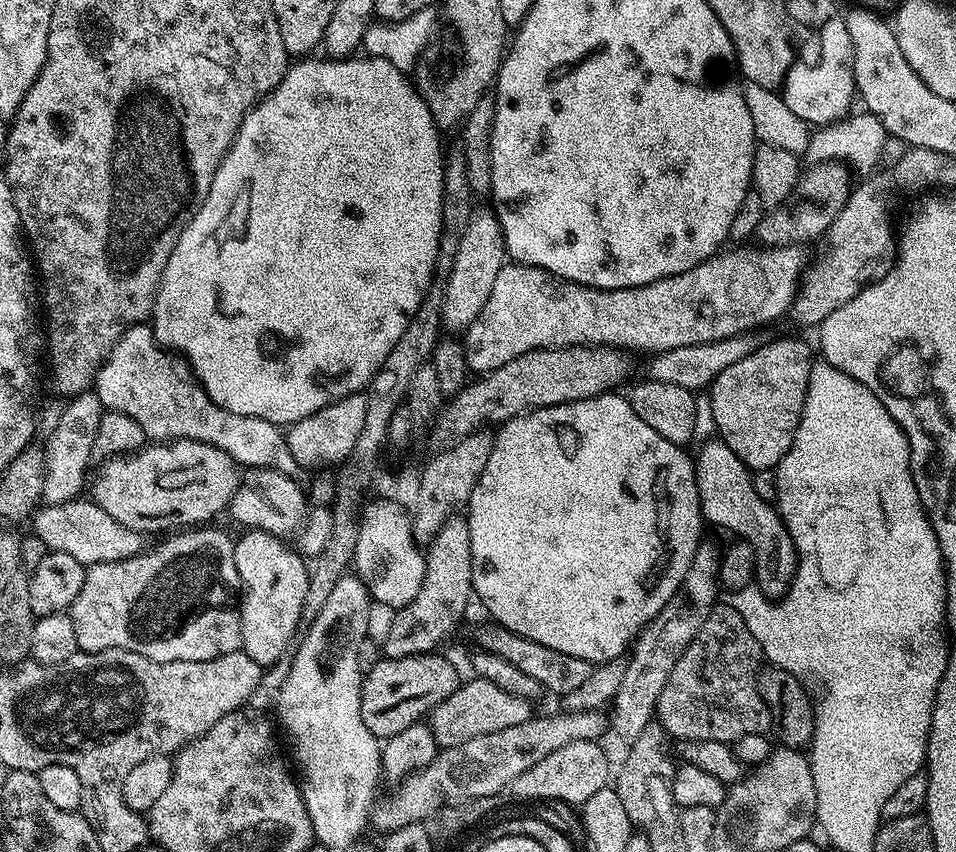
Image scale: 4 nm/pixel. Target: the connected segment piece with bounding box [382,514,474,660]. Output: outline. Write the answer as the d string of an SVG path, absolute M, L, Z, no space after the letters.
M460 514L449 515L438 534L427 545L425 576L417 596L393 618L393 628L382 644L387 659L423 656L437 651L436 648L452 632L460 615L468 608L468 599L473 599L472 555L470 554L470 530L467 519Z

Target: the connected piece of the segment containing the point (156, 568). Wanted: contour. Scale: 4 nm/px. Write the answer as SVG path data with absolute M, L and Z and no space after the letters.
M196 526L193 532L180 532L177 536L172 536L169 540L164 540L161 544L156 544L153 546L149 552L144 552L141 556L130 556L131 554L125 555L121 560L112 560L112 561L102 561L100 563L91 565L85 571L84 581L82 582L82 590L78 590L78 598L74 603L72 603L72 607L70 609L70 615L72 617L72 622L74 624L74 634L76 635L76 646L79 651L82 652L110 652L114 648L121 648L122 650L126 650L127 652L136 652L139 656L145 656L147 660L156 660L159 664L165 664L166 662L174 662L175 660L213 660L214 658L218 658L219 656L225 656L226 654L230 654L231 652L241 651L242 648L242 630L240 629L240 613L238 611L237 605L235 603L231 604L228 601L228 588L224 585L224 580L220 577L220 559L225 559L226 556L226 548L224 552L224 548L220 544L224 544L228 540L228 536L224 532L219 532L216 528L208 528L212 526Z

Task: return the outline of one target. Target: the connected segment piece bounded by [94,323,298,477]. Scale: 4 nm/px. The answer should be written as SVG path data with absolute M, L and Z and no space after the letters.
M147 323L136 324L127 328L120 341L112 347L103 366L96 371L94 391L105 409L130 414L138 426L142 426L145 437L152 442L171 442L174 440L201 440L203 444L212 444L231 456L237 465L244 464L248 470L276 469L282 475L295 477L298 465L290 454L288 437L277 426L266 419L254 415L234 414L222 406L218 406L199 387L191 388L178 373L172 369L168 361L169 353L156 343L153 329Z

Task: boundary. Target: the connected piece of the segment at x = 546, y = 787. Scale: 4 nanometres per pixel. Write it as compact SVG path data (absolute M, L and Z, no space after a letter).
M573 740L562 746L562 750L554 750L554 754L546 754L546 758L530 766L510 786L511 791L528 800L565 800L568 804L583 805L590 794L602 790L609 783L608 760L600 746L595 740Z

